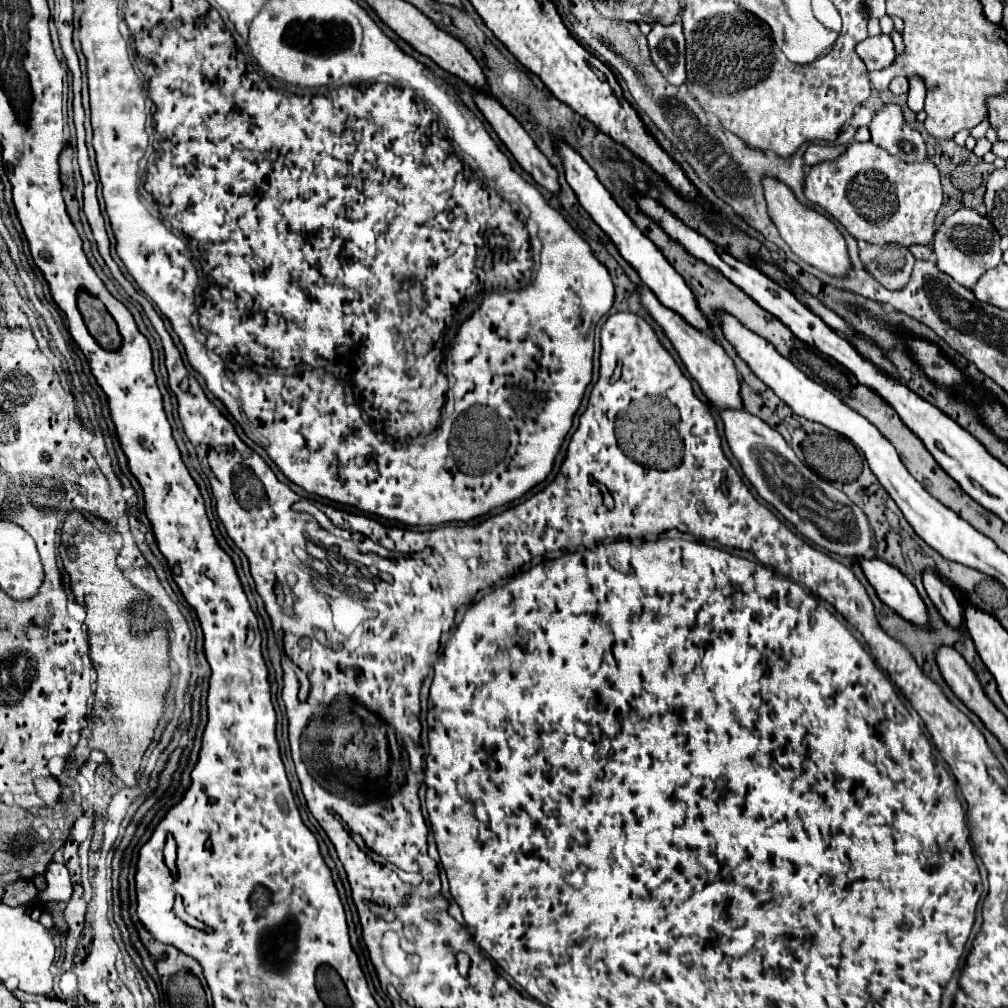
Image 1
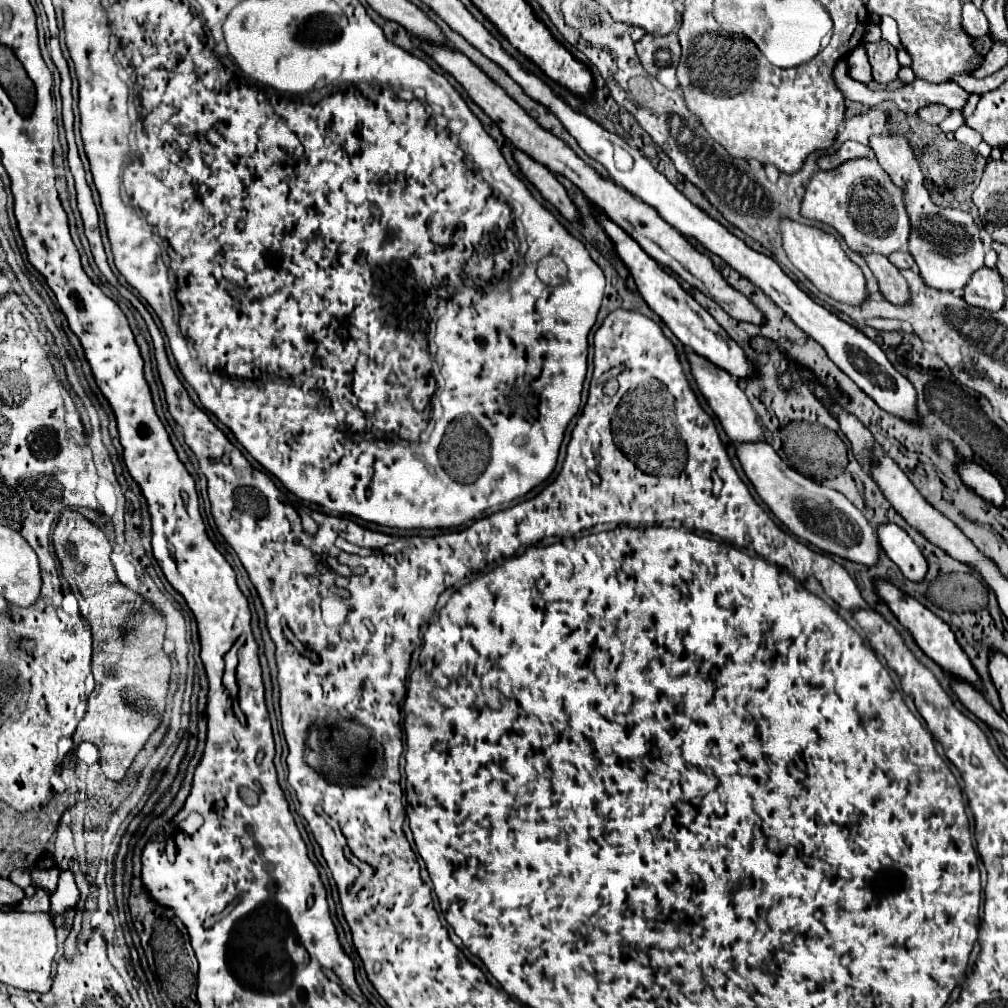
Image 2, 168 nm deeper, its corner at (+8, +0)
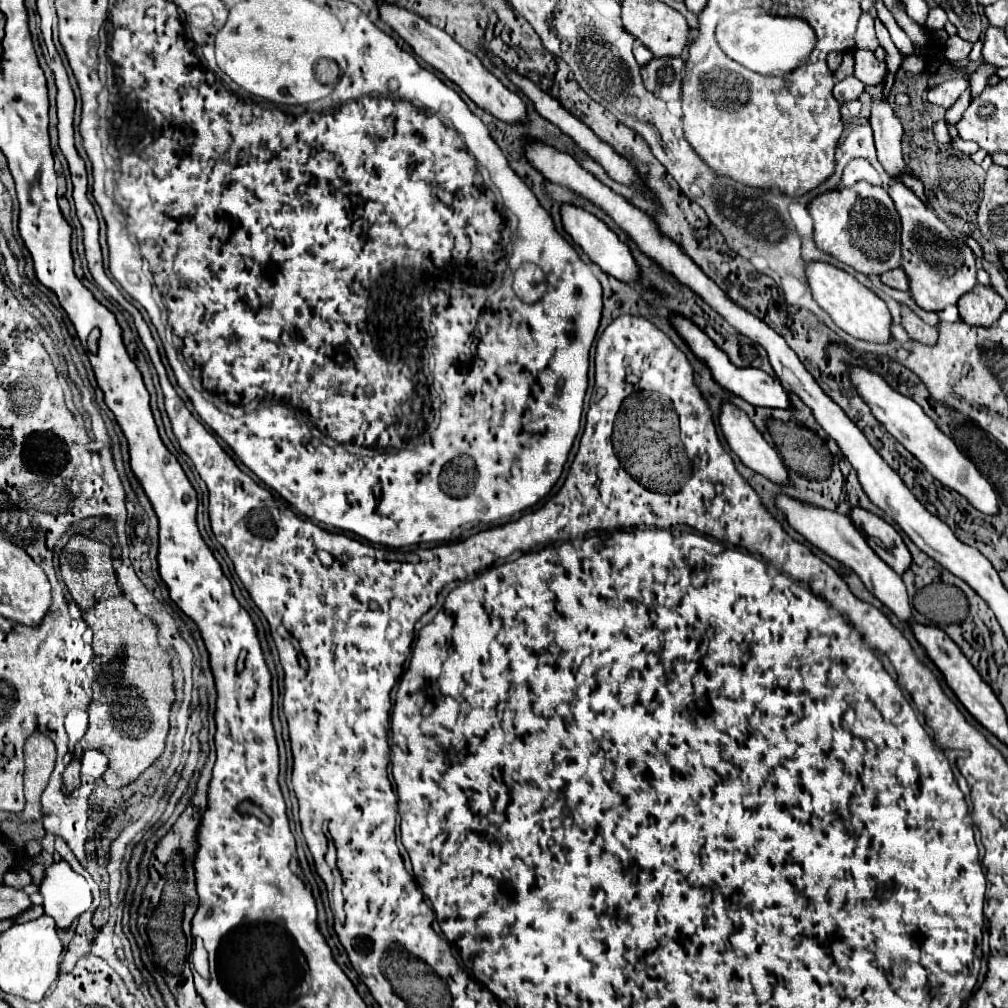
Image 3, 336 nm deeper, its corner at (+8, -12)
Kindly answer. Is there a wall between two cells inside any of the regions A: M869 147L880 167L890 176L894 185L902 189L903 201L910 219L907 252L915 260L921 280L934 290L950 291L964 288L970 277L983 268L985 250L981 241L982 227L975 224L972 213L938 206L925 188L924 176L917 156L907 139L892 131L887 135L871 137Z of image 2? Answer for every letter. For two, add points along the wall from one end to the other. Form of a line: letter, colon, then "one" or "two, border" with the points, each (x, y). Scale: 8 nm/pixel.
A: one

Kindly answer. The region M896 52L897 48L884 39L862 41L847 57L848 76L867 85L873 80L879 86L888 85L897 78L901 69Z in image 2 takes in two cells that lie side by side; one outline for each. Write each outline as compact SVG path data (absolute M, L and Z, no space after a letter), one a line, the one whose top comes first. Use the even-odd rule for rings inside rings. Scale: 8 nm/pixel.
M881 39L878 42L862 41L872 70L872 78L879 86L888 85L897 78L901 65L897 57L897 48Z
M858 45L854 48L847 57L847 63L850 78L867 85L873 81L870 61L868 61L864 46Z

